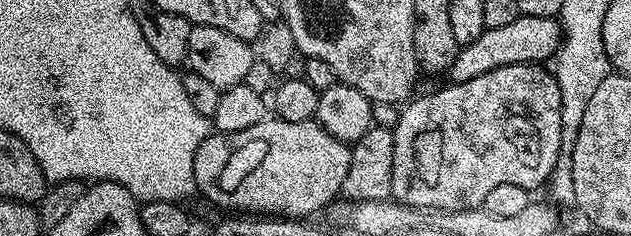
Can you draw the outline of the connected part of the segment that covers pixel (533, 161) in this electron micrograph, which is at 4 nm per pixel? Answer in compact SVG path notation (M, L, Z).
M539 63L527 65L508 65L499 67L495 71L487 71L487 75L478 75L475 79L455 81L446 84L446 89L437 89L426 97L414 96L400 110L397 122L392 126L393 131L393 170L391 171L391 197L392 200L409 205L412 209L426 211L463 211L464 209L482 208L487 199L487 194L494 187L503 183L515 183L515 187L523 187L530 191L536 191L550 180L556 167L561 149L561 91L554 75L546 66Z

